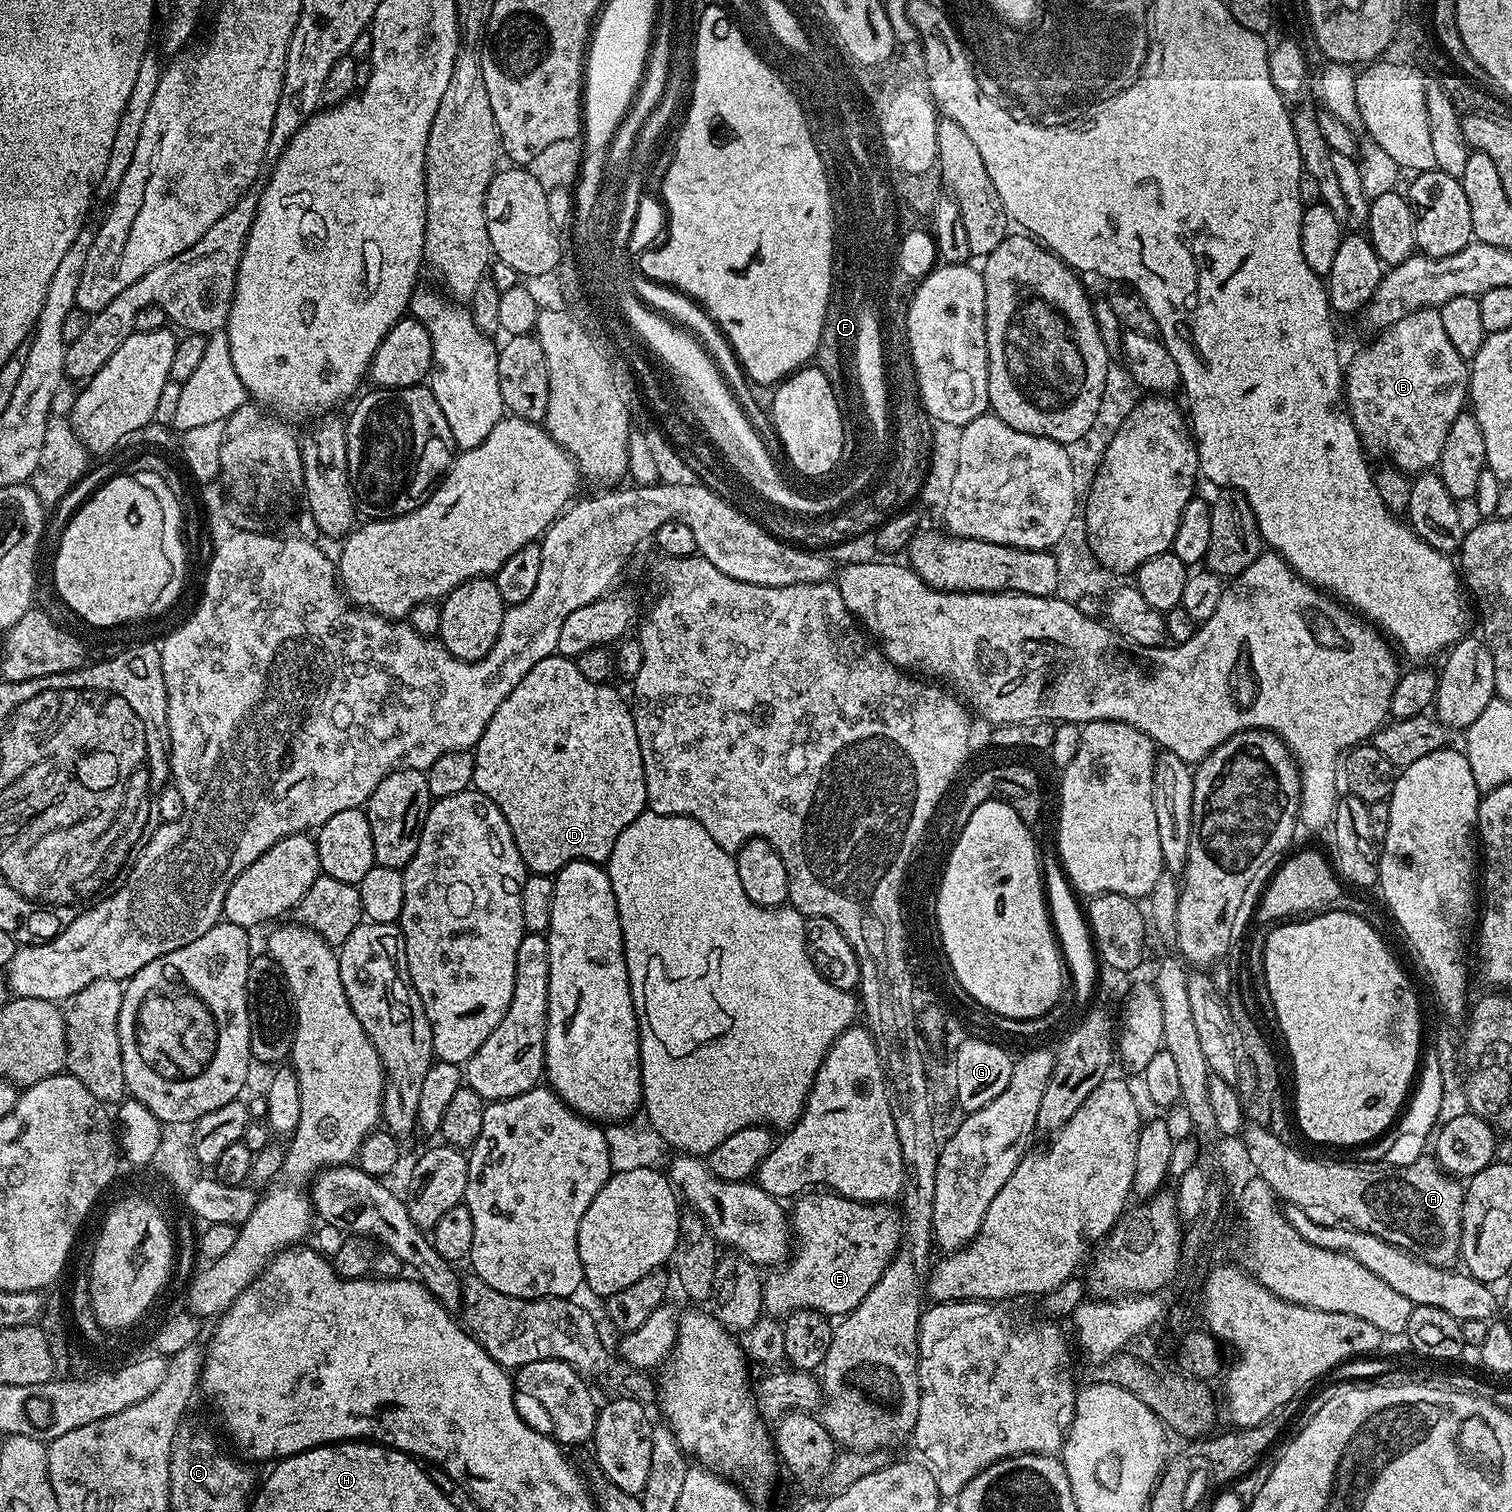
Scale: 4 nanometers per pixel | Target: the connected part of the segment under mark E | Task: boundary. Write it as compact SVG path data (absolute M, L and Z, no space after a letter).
M812 1190L801 1195L790 1208L790 1223L794 1233L794 1251L790 1259L779 1270L767 1273L764 1280L764 1312L769 1317L787 1318L805 1308L822 1312L829 1318L843 1318L853 1312L874 1290L874 1286L882 1278L882 1274L890 1266L900 1249L902 1216L892 1209L888 1202L863 1204L860 1200L851 1200L845 1196L837 1196L831 1191Z

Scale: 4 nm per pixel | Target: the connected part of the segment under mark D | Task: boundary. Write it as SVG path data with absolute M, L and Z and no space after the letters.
M559 654L542 658L538 666L530 669L530 674L506 694L502 706L494 710L494 718L486 726L482 738L474 749L474 770L472 771L472 784L475 791L486 794L502 810L506 822L512 831L514 842L518 846L518 854L522 854L522 862L529 873L537 876L552 876L561 872L572 860L588 860L592 864L603 865L610 858L614 850L614 842L618 842L618 834L634 822L648 808L648 795L646 794L646 778L642 766L642 750L638 746L638 730L632 717L629 701L620 697L620 692L612 684L599 684L590 682L585 678L582 670L578 670L575 659Z

